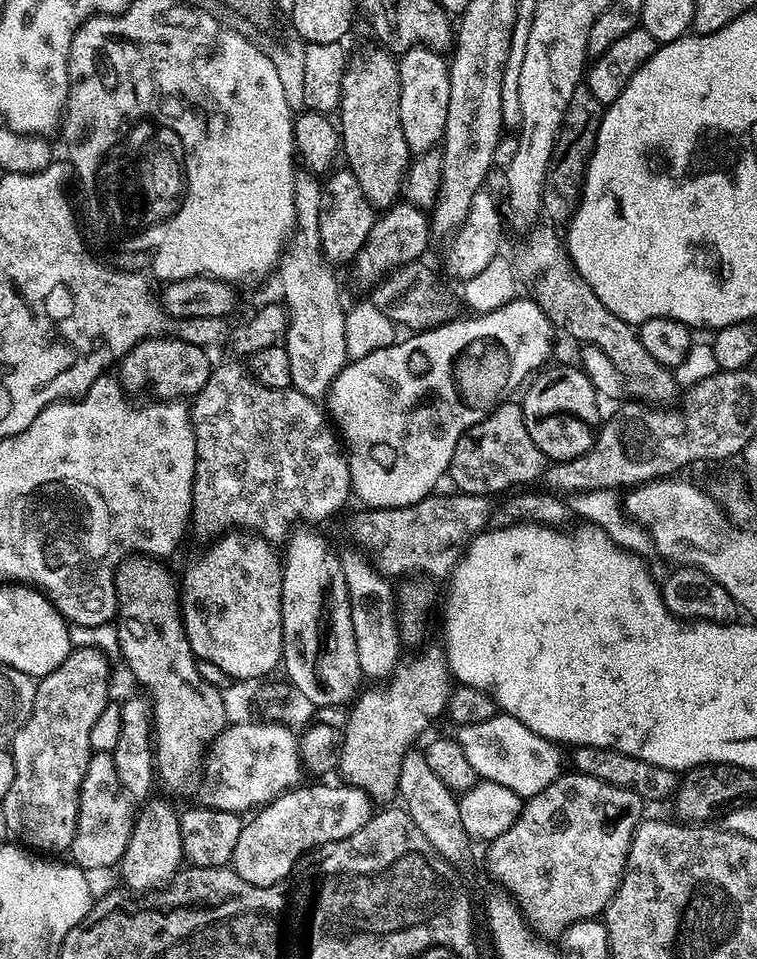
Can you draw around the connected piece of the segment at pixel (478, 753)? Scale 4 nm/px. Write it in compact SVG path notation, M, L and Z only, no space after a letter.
M497 714L486 722L459 725L455 731L454 739L462 746L462 751L465 752L470 766L474 766L477 777L481 781L489 780L506 786L506 790L514 790L514 794L522 798L546 790L550 782L562 775L561 749L553 741L534 734L534 730L518 722L518 718Z

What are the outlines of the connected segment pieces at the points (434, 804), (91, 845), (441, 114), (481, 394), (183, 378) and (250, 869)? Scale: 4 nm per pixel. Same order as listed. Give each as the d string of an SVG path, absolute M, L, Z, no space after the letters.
M412 748L403 759L399 770L399 797L418 830L429 839L430 844L448 861L461 865L466 861L472 846L468 831L462 823L459 799L451 788L445 786L440 778L435 777L434 770L426 762L423 751Z
M93 751L88 758L88 769L80 787L80 813L76 819L76 833L70 849L71 859L85 870L92 868L108 868L119 865L122 854L126 850L126 842L130 842L132 825L134 823L134 808L128 805L129 793L118 782L118 770L114 766L111 751Z
M409 48L398 60L400 66L400 117L409 153L433 151L443 141L446 110L450 110L449 61L433 48Z
M515 298L500 309L490 310L489 313L482 313L480 315L472 314L469 317L469 320L449 319L445 323L437 324L435 328L426 328L409 335L412 336L409 340L401 339L388 348L376 350L374 354L368 354L366 358L358 358L348 362L337 375L337 378L333 380L332 386L326 395L326 402L328 402L326 408L330 413L331 419L334 421L335 427L338 429L339 435L342 437L342 444L347 452L348 469L352 479L352 492L355 499L357 496L362 503L366 504L364 506L367 506L369 509L401 508L402 506L410 506L414 502L424 500L427 496L433 495L437 491L436 483L440 479L442 481L445 479L448 467L450 466L450 458L454 458L454 446L458 446L458 438L466 430L470 430L478 422L486 419L499 404L511 401L515 397L512 395L516 391L517 395L525 387L529 377L541 371L549 363L548 355L552 352L554 329L546 314L536 305L535 300L531 298L525 298L525 300Z
M172 334L150 336L125 354L118 365L118 376L125 389L133 393L149 388L156 398L192 398L206 386L212 373L214 364L208 361L208 355L205 349Z
M312 784L309 788L304 787L297 786L291 792L283 792L277 800L271 800L255 813L256 820L248 820L243 825L237 845L234 846L230 868L247 884L262 886L286 878L286 874L305 852L362 830L362 826L366 826L366 822L374 815L374 801L361 788L351 786L331 788L328 784Z

